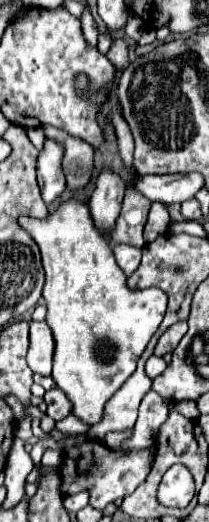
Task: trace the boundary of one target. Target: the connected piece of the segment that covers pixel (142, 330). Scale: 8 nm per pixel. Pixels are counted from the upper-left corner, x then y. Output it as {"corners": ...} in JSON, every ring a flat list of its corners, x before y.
{"corners":[[77,199,61,203,59,209,55,213,49,213,49,217,45,219,21,217,21,223,21,227,25,227,33,235,41,249,43,269,47,277,43,287,43,299,47,303,47,325,51,327,55,339,53,381,71,401,71,415,75,415,87,425,95,425,103,419,105,403,131,377,137,367,137,359,145,351,157,327,161,325,167,309,167,295,161,289,127,289,127,277,117,267,109,241,101,239,101,233,93,227,87,205]]}

